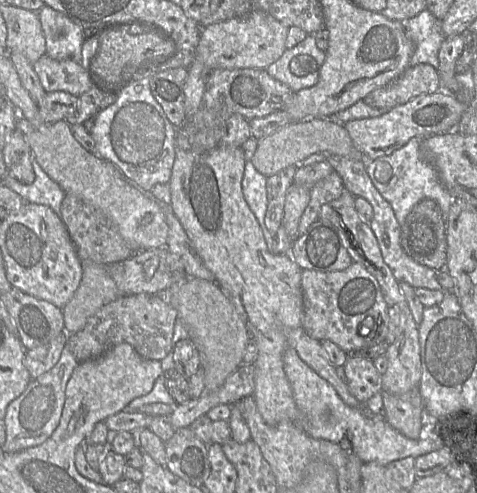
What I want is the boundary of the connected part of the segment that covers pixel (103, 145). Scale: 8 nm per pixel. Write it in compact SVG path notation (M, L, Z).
M143 76L117 95L114 104L99 113L91 135L99 157L116 165L126 179L149 192L156 184L168 184L170 180L177 130L153 97L149 76Z

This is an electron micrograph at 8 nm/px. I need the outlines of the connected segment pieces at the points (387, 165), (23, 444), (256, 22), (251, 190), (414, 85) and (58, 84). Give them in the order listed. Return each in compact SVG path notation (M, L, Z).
M413 137L403 147L401 147L398 150L395 150L392 154L376 158L375 160L372 160L372 161L368 161L367 165L366 165L366 171L369 175L372 183L379 191L379 193L384 197L384 199L386 199L391 204L399 224L402 224L405 221L407 215L411 212L411 210L414 208L415 205L417 205L420 201L422 201L424 199L430 199L430 200L435 201L438 204L440 210L442 211L443 216L446 219L446 232L447 232L447 218L448 218L451 204L453 202L453 197L441 183L439 176L437 174L437 171L436 171L435 167L433 166L433 164L425 158L425 153L424 153L424 149L423 149L423 142L424 142L425 138L426 137Z
M65 344L55 366L31 379L23 393L9 403L3 421L6 431L5 444L2 447L4 452L15 453L41 445L52 435L62 415L67 383L78 363L69 346Z
M253 11L243 17L202 28L200 41L194 50L194 61L190 68L201 68L201 83L206 84L208 76L217 69L264 69L277 61L286 50L288 27L271 15Z
M246 161L241 182L242 193L250 210L258 220L269 252L276 254L275 240L267 229L264 221L268 204L266 184L267 177L259 173L251 161Z
M418 64L409 66L401 76L375 89L363 100L373 108L392 109L419 95L432 94L440 90L438 70L430 64Z
M45 54L33 68L46 93L64 91L80 97L92 88L86 68L73 60L56 60Z

